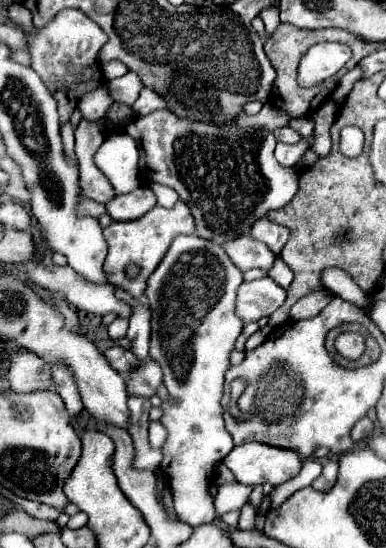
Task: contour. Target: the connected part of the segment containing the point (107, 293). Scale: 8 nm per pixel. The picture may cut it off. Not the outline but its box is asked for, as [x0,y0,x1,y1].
[28,250,130,318]

